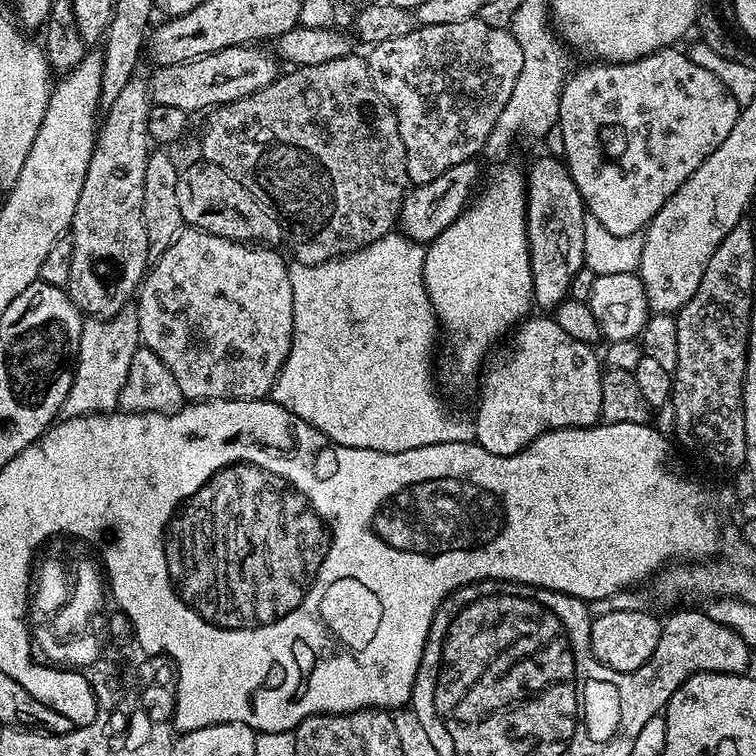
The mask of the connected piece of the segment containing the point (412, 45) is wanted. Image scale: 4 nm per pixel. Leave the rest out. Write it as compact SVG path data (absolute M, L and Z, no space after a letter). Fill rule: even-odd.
M478 18L462 22L446 22L442 26L422 24L402 38L390 38L375 45L367 53L366 59L374 90L394 110L398 118L398 134L406 146L406 170L413 185L434 182L450 166L479 157L484 152L484 143L498 122L498 114L506 102L510 102L510 90L518 82L518 73L522 71L522 50L506 28L486 26Z

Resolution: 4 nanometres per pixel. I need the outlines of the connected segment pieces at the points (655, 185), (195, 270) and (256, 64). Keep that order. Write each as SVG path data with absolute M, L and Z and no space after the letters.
M676 46L663 48L654 54L631 60L625 64L604 62L596 66L600 68L592 68L589 72L573 71L564 81L564 89L560 91L558 133L560 132L560 140L564 143L562 159L574 178L574 186L578 186L578 190L582 194L587 215L598 218L598 222L606 230L610 230L610 234L634 236L643 233L648 223L654 218L654 214L658 214L658 210L662 210L662 206L668 201L670 194L679 190L682 182L686 182L686 178L690 178L690 174L694 174L694 170L698 170L698 166L702 166L702 162L706 162L706 158L710 158L710 154L714 154L714 150L718 150L718 146L722 146L722 142L730 135L734 122L738 122L738 114L742 107L741 101L736 100L734 94L730 94L730 90L726 90L726 86L722 86L718 77L710 74L710 70L706 70L706 66L698 66L698 62L691 60L687 51L679 52L678 49L679 47Z
M185 230L162 255L155 257L154 263L144 277L143 284L138 289L138 299L134 304L138 314L140 338L143 347L154 350L154 354L158 354L158 358L166 364L170 374L174 374L174 382L178 382L178 390L182 390L185 401L263 400L271 393L278 374L290 354L294 326L294 294L288 264L276 251L277 249L272 246L249 246L247 243L227 240L209 232Z
M260 46L223 48L209 56L187 60L185 64L161 64L150 76L150 95L153 104L174 106L189 114L205 108L211 110L221 104L246 98L276 81L282 64L271 51L263 52Z

